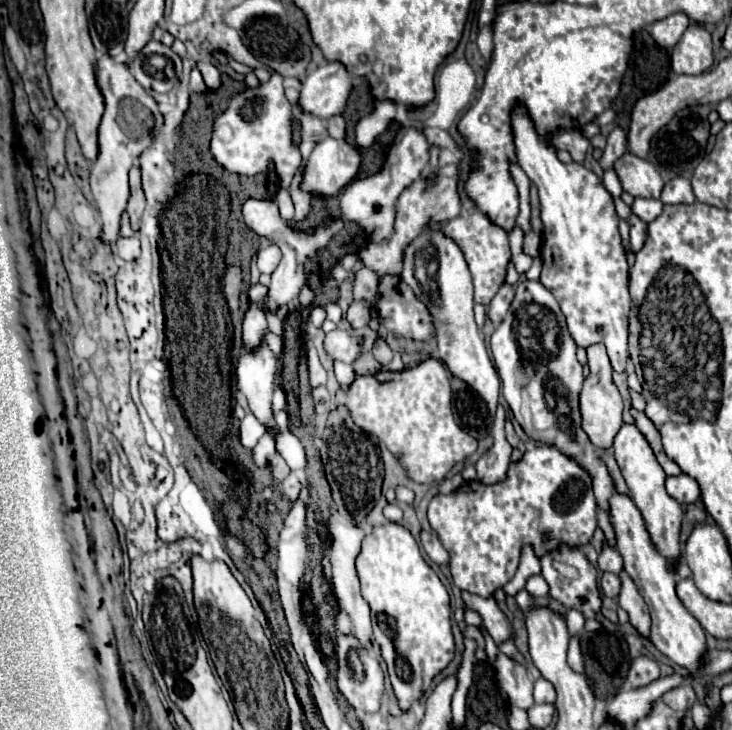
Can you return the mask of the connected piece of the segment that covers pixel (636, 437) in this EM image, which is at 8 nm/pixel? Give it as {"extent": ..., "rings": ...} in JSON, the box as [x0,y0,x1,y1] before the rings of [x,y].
{"extent":[614,423,684,569],"rings":[[[624,423],[622,429],[616,433],[614,457],[616,457],[616,463],[620,467],[622,477],[626,479],[626,485],[630,489],[630,497],[636,503],[636,507],[640,509],[640,513],[642,513],[642,517],[646,521],[648,533],[650,533],[656,549],[668,559],[672,569],[676,569],[678,555],[680,555],[678,533],[680,533],[680,523],[682,523],[684,511],[682,511],[682,505],[666,493],[666,489],[664,489],[664,481],[666,481],[664,469],[656,461],[650,443],[644,439],[642,431],[636,425]]]}

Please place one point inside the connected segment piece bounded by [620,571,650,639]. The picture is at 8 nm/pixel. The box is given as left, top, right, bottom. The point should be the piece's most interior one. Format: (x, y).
(630, 599)

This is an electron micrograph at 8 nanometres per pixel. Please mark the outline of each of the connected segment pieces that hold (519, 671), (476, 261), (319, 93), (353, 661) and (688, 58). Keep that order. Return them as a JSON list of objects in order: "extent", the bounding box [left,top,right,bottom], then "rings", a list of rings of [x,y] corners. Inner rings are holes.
[{"extent":[494,653,534,709],"rings":[[[498,653],[494,669],[496,669],[496,681],[510,697],[510,703],[520,709],[530,709],[534,705],[534,697],[532,697],[532,681],[528,679],[526,667]]]},{"extent":[442,211,510,305],"rings":[[[472,211],[464,213],[456,219],[450,219],[442,225],[444,235],[450,239],[456,239],[460,243],[460,249],[464,251],[464,259],[468,263],[468,269],[472,273],[472,283],[474,283],[474,301],[480,305],[488,305],[496,291],[502,287],[506,279],[506,267],[510,263],[510,247],[508,247],[508,235],[504,229],[492,225],[486,215]]]},{"extent":[298,41,352,119],"rings":[[[308,41],[308,45],[310,45],[312,60],[316,63],[314,57],[320,55],[326,65],[318,67],[304,79],[298,105],[306,113],[328,119],[344,111],[348,95],[352,91],[352,77],[350,77],[350,71],[342,63],[338,61],[327,63],[322,52],[313,42]]]},{"extent":[336,633,384,713],"rings":[[[338,633],[336,661],[338,661],[338,689],[348,699],[348,703],[354,709],[362,709],[368,713],[378,711],[384,693],[384,675],[378,659],[370,651],[364,651],[364,647],[360,647],[360,641],[352,633],[350,635]]]},{"extent":[672,25,714,75],"rings":[[[690,25],[672,51],[672,69],[682,75],[700,75],[714,63],[712,37],[702,25]]]}]

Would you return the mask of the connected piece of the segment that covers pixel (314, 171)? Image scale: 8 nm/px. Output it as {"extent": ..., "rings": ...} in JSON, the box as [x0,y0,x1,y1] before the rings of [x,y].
{"extent":[302,137,360,195],"rings":[[[326,137],[316,143],[304,173],[302,189],[318,195],[336,195],[358,173],[360,153],[345,140]]]}

